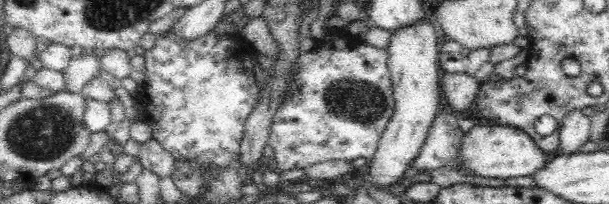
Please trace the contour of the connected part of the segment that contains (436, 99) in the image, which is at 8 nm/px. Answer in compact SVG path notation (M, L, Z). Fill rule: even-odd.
M426 16L404 28L392 31L388 52L388 68L395 96L394 116L386 126L378 150L364 167L366 177L376 186L404 182L402 172L424 144L432 123L443 108L441 82L438 80L438 32Z

